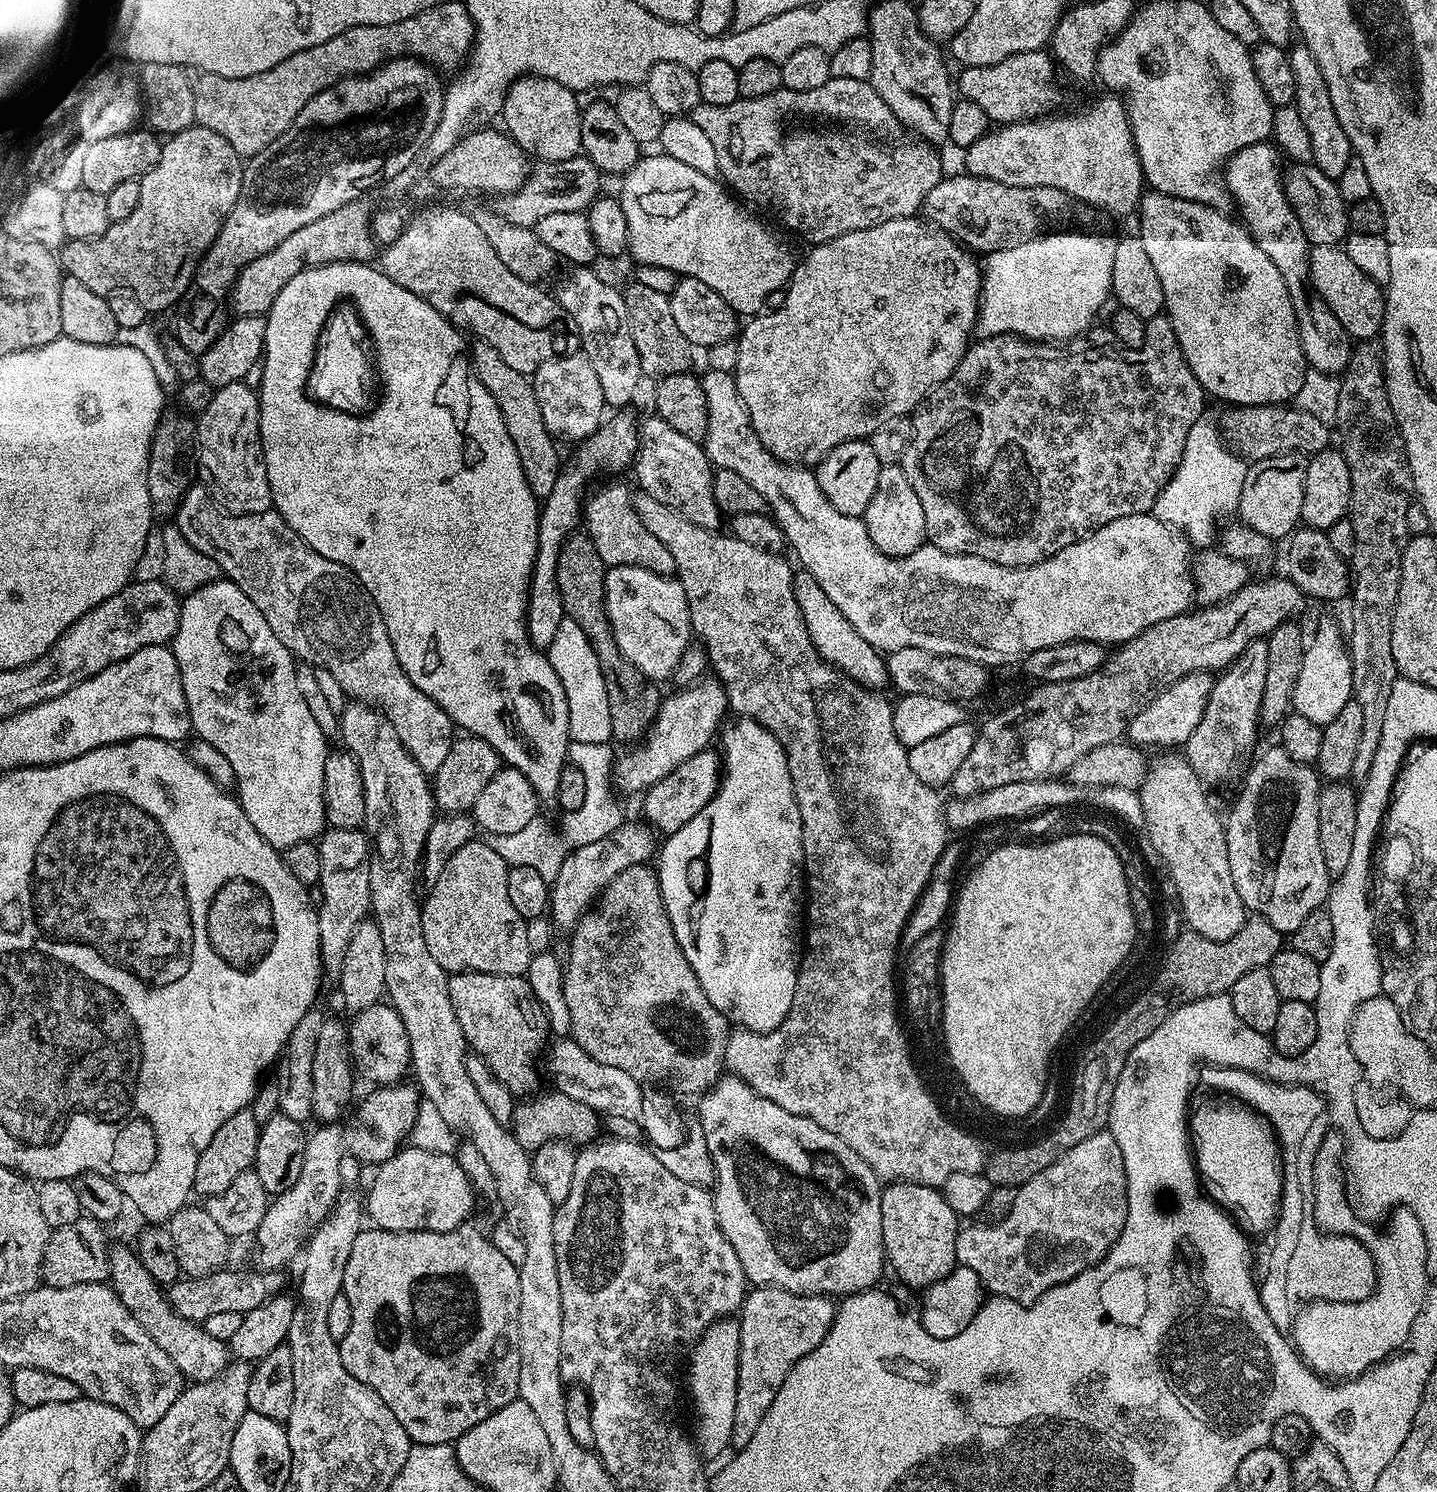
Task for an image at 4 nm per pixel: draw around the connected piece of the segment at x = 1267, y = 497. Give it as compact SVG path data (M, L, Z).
M1282 452L1270 458L1253 459L1247 465L1238 505L1239 519L1244 527L1273 542L1279 542L1280 539L1283 541L1296 531L1301 523L1305 463L1305 457L1301 453Z

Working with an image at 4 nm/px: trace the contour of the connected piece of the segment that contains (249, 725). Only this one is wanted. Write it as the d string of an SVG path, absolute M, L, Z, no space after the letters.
M227 578L215 580L212 584L199 588L196 592L187 593L180 605L178 630L170 641L170 647L176 655L176 661L180 667L182 690L186 694L188 713L192 719L192 732L199 739L210 742L210 746L214 746L214 750L222 750L222 754L226 754L226 762L230 762L230 766L236 775L234 788L238 793L240 808L254 826L254 830L258 830L261 838L277 850L289 848L303 840L312 840L319 837L326 828L324 775L326 774L326 758L330 751L330 745L328 745L330 740L329 737L322 734L322 730L318 727L318 722L314 722L310 709L307 708L306 702L302 699L301 692L298 691L297 661L294 659L290 649L274 634L274 630L270 630L270 626L266 622L266 618L262 618L258 606L254 606L250 602L250 598L246 598L244 591Z

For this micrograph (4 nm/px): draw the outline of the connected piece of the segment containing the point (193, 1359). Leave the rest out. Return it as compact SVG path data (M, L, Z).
M131 1247L111 1249L108 1266L110 1269L110 1284L120 1301L132 1311L135 1318L166 1350L166 1358L178 1366L178 1370L185 1378L192 1382L214 1378L223 1368L230 1363L230 1348L225 1341L210 1338L206 1330L195 1320L183 1320L176 1313L176 1309L168 1302L167 1295L162 1291L161 1285L156 1284L154 1278L144 1269Z

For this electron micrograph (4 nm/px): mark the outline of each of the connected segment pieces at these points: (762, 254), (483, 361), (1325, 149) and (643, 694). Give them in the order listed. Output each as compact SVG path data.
M645 155L630 171L623 173L624 185L618 191L622 214L626 214L630 256L632 252L640 264L653 264L668 272L680 272L676 274L681 277L693 276L706 282L706 286L722 294L738 314L759 313L764 299L776 291L779 293L792 279L794 259L791 254L750 213L739 208L741 205L719 179L702 174L694 170L694 166L686 166L686 162L678 162L672 156L655 155Z
M477 339L476 345L470 348L470 363L476 376L490 390L494 402L498 402L498 410L502 410L502 418L506 422L506 430L510 440L518 450L522 472L530 490L536 495L537 501L543 502L554 490L554 482L558 482L558 474L562 467L560 452L556 449L557 441L546 430L546 422L542 418L542 410L538 406L538 398L534 394L531 379L525 373L513 370L509 363L494 350L485 340Z
M1296 42L1287 49L1290 58L1290 70L1294 70L1294 90L1296 98L1294 107L1298 110L1298 118L1302 118L1302 126L1306 126L1308 145L1312 151L1312 163L1322 174L1336 180L1346 170L1348 163L1354 158L1352 144L1334 114L1334 104L1330 102L1330 92L1326 90L1326 80L1322 78L1322 70L1318 70L1318 62L1302 42Z
M577 530L565 536L561 554L558 556L557 568L557 584L564 603L565 617L578 622L578 626L582 626L582 630L594 646L608 690L613 737L617 741L620 739L636 742L651 729L657 714L660 713L662 692L659 692L656 689L659 687L648 677L643 676L625 658L622 650L618 650L618 642L614 638L604 609L605 571L606 565L602 554L598 554L598 546L594 546L592 537L587 531Z

